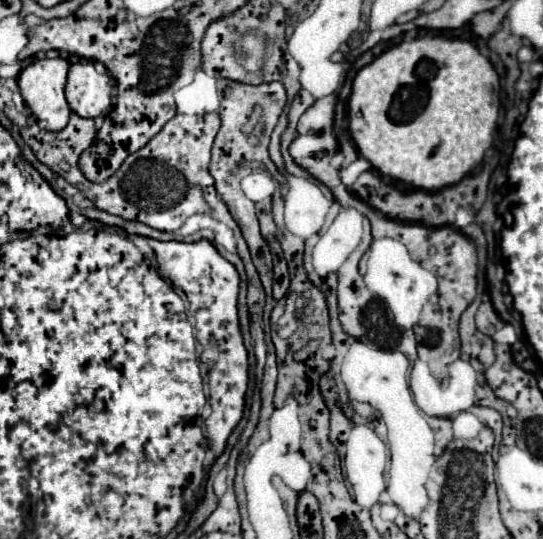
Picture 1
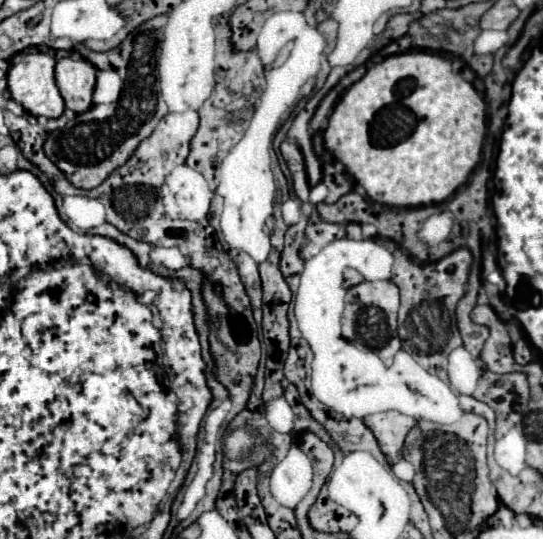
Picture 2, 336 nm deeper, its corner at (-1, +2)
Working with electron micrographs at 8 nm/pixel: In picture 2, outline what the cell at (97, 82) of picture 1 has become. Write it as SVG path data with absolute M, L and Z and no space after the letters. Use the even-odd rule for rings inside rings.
M63 57L57 61L55 67L55 81L65 99L67 109L75 113L85 113L93 101L97 69L87 59L73 59Z

